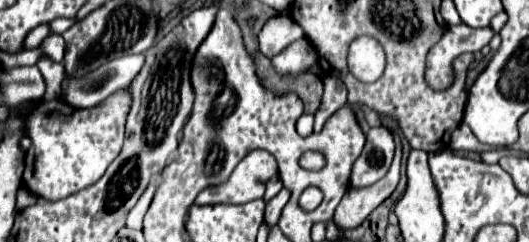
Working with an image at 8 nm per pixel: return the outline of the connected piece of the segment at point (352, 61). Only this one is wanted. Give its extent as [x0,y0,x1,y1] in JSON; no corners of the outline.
[347,37,385,83]

